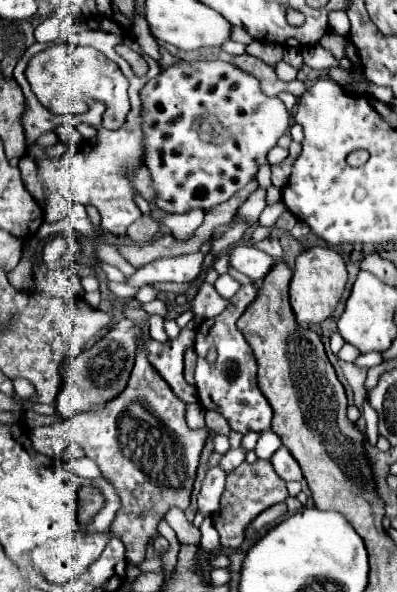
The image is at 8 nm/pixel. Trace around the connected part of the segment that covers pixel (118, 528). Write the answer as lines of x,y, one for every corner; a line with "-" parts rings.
130,300
124,308
124,318
140,328
141,336
126,390
118,400
106,404
106,408
76,414
74,418
60,422
56,428
62,428
66,438
80,444
86,456
98,464
102,476
116,488
120,510
112,522
112,534
122,538
126,560
130,564
140,564
148,538
156,534
156,526
164,518
166,510
170,506
180,506
182,510
188,508
208,430
192,432
186,426
186,404
150,364
142,347
150,332
150,316
142,310
142,304
138,300

